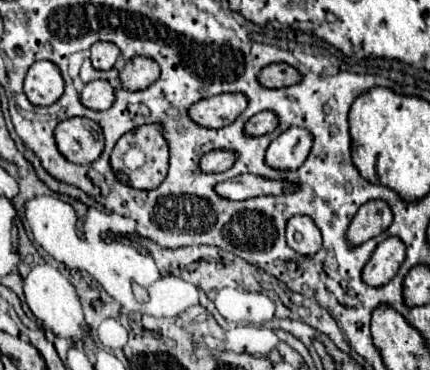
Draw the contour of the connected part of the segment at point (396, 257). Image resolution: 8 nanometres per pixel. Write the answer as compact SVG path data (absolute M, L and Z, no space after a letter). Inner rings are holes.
M397 236L385 238L375 248L369 262L365 264L365 270L363 270L365 284L369 284L369 286L387 284L389 278L393 278L393 274L397 274L403 260L405 260L405 244L403 244L403 240L397 238Z

